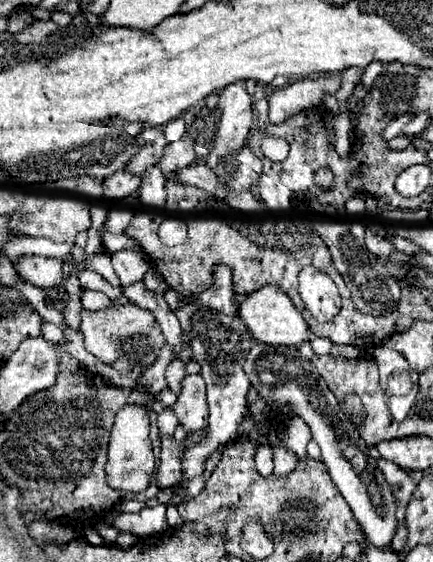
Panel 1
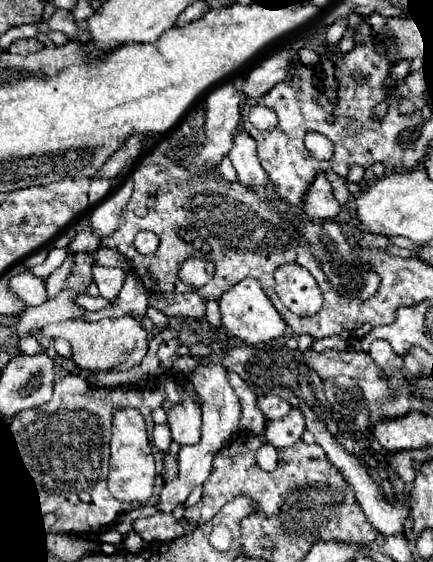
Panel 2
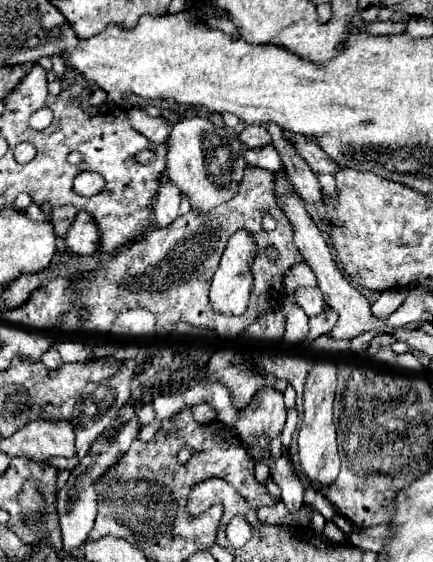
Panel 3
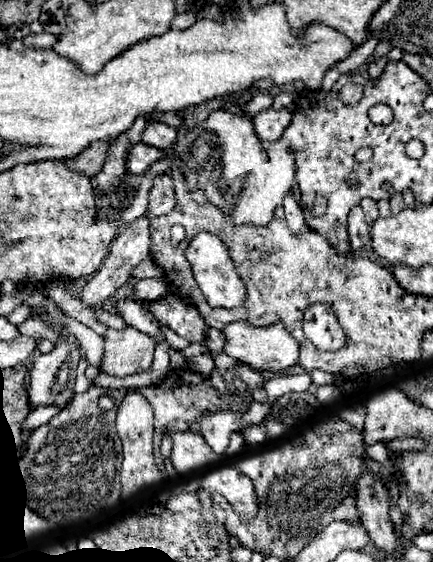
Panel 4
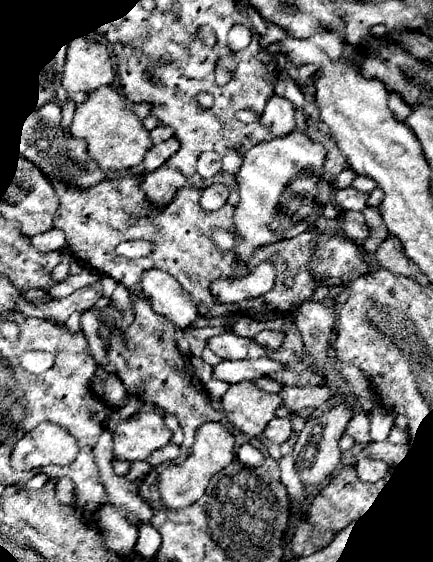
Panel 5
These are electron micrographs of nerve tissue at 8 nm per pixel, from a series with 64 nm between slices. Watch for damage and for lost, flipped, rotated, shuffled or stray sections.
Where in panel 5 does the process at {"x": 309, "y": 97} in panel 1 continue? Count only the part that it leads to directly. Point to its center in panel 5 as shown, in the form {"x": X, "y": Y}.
{"x": 277, "y": 118}

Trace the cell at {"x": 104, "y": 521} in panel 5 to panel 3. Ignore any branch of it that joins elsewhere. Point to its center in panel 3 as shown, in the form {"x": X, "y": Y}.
{"x": 292, "y": 492}

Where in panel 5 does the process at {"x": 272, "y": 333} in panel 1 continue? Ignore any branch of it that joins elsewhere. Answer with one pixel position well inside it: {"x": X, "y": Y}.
{"x": 171, "y": 303}

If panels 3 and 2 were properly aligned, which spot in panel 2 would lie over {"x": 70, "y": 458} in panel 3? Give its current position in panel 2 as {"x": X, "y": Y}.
{"x": 384, "y": 450}

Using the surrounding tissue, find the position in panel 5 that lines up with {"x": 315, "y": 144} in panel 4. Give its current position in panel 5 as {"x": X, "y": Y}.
{"x": 234, "y": 97}

